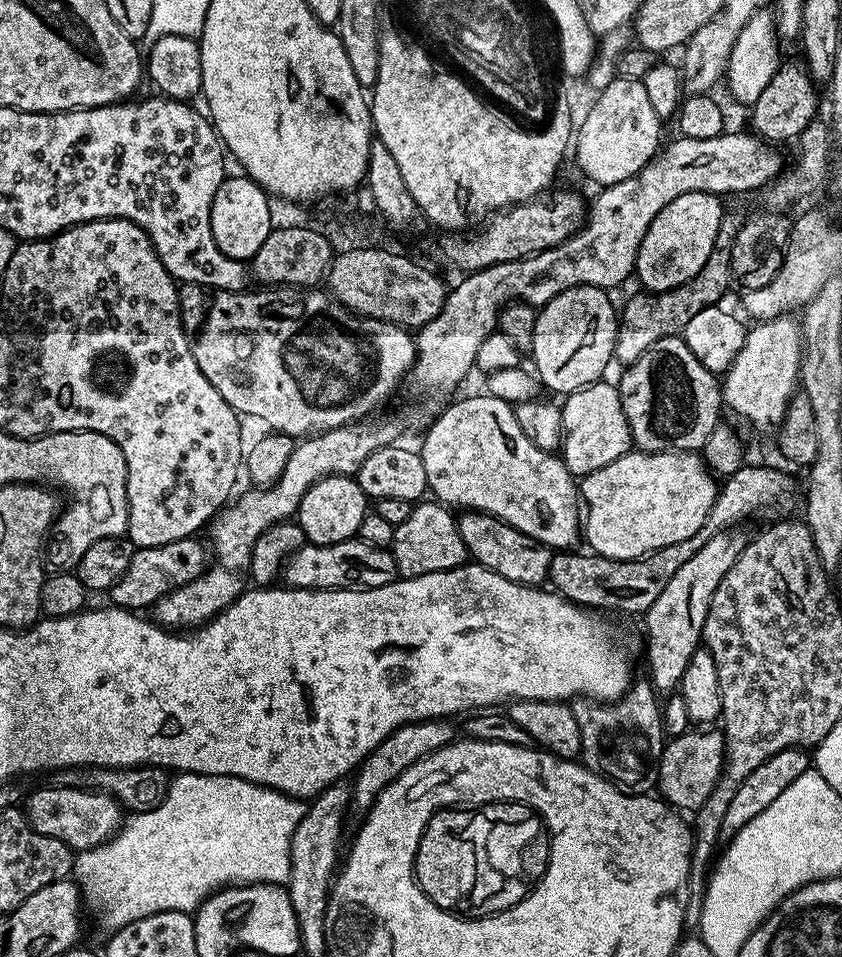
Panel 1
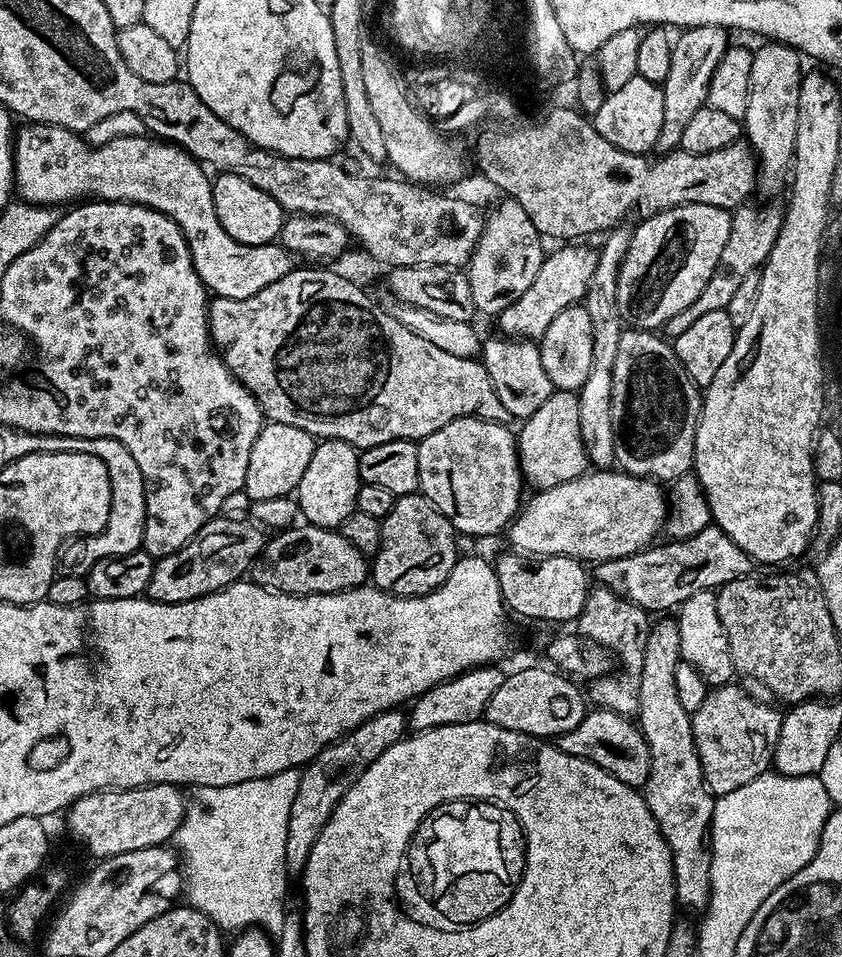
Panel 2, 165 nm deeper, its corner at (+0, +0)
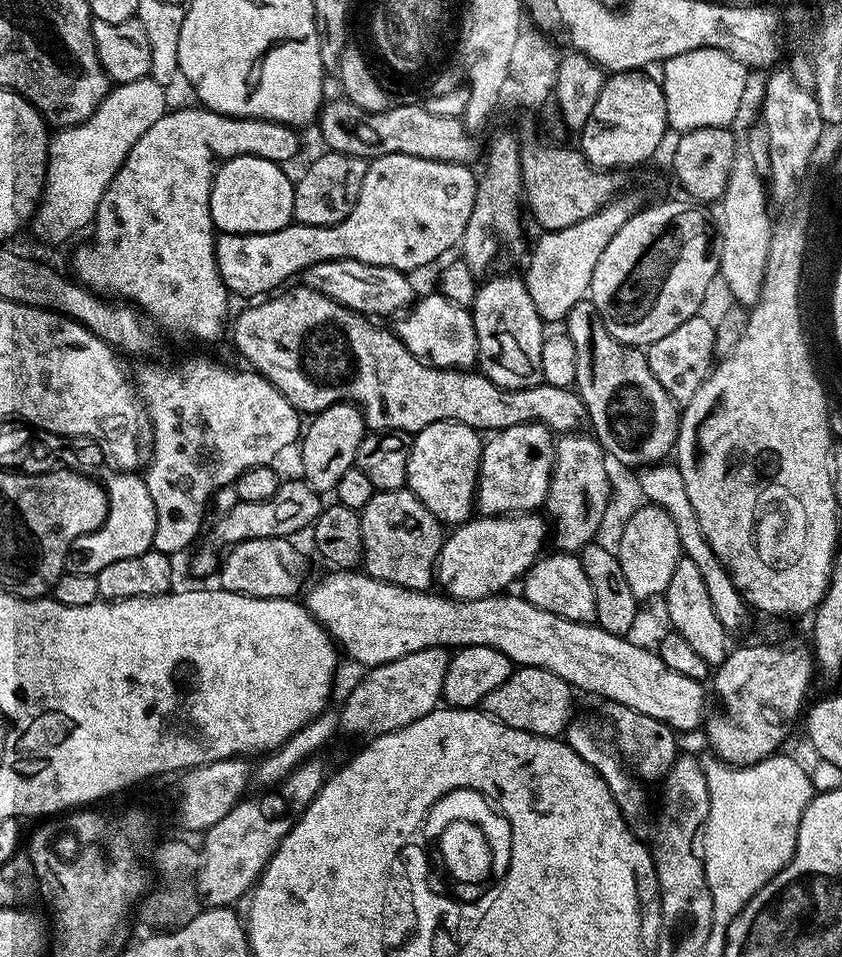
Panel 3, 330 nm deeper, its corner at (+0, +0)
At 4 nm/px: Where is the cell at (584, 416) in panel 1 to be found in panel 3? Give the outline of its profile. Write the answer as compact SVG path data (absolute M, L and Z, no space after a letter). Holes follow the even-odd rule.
M519 424L489 435L480 450L475 511L480 516L506 516L543 509L548 498L555 456L554 433L544 424Z

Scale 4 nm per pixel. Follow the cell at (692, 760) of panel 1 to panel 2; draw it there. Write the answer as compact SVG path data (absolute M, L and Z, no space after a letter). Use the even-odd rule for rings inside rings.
M733 682L711 689L702 706L691 713L693 742L698 752L704 786L716 798L765 775L772 762L772 747L778 742L781 713L755 700L738 684Z

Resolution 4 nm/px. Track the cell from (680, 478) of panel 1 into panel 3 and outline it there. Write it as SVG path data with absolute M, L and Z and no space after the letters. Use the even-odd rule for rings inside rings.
M536 512L469 518L447 533L436 560L435 579L453 600L477 600L503 593L540 559L550 524Z

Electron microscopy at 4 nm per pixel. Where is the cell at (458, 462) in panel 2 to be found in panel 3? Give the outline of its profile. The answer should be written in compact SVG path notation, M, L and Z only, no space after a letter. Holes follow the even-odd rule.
M457 420L434 422L415 433L406 487L445 525L459 526L473 515L481 447L481 433Z

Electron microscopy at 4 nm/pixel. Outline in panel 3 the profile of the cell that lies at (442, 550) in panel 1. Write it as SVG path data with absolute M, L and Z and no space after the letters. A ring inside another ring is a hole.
M407 487L375 492L370 502L359 509L359 514L364 547L363 571L382 582L410 590L423 592L431 589L436 575L436 560L446 539L442 521Z

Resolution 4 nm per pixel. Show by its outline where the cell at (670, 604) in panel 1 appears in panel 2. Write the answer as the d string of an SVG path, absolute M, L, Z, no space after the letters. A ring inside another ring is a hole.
M660 618L660 620L651 625L650 631L647 633L644 640L644 657L642 662L638 665L638 675L640 678L640 689L638 690L638 710L635 715L638 717L638 727L640 733L646 738L646 746L650 750L650 772L646 778L642 789L642 795L646 806L650 810L650 814L654 814L654 822L660 827L660 833L662 838L666 840L666 846L670 850L672 855L672 869L674 870L674 886L676 887L676 903L681 909L684 908L688 912L696 912L695 914L703 913L704 909L708 907L708 899L710 898L710 866L712 865L711 851L706 847L706 841L710 836L710 829L712 826L712 805L714 803L714 797L711 792L704 786L704 779L702 778L702 768L698 762L698 752L693 742L692 734L692 717L686 710L682 710L682 706L679 704L678 693L674 687L674 670L678 666L680 661L680 643L678 642L678 630L676 629L675 619Z

